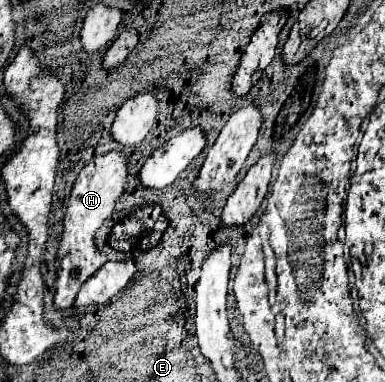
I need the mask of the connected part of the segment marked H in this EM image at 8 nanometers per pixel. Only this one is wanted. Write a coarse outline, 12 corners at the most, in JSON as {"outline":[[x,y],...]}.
{"outline":[[95,157],[77,175],[57,251],[55,309],[69,309],[107,257],[95,231],[129,161]]}

